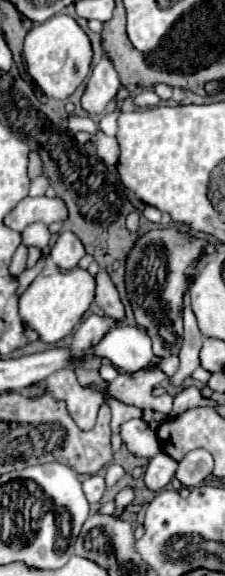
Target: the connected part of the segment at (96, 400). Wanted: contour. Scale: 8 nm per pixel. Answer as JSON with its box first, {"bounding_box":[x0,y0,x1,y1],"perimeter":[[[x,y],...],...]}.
{"bounding_box":[39,369,103,431],"perimeter":[[[71,369],[57,371],[57,373],[49,375],[49,379],[41,381],[39,385],[45,391],[51,391],[51,395],[55,399],[63,399],[67,403],[67,409],[71,411],[71,417],[77,423],[77,427],[81,427],[83,431],[93,429],[97,409],[103,403],[101,393],[81,387]]]}

